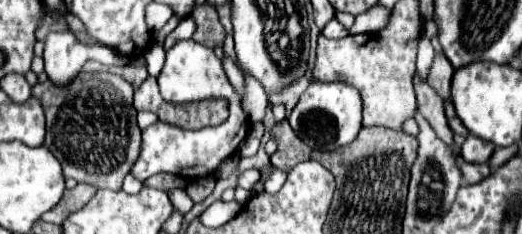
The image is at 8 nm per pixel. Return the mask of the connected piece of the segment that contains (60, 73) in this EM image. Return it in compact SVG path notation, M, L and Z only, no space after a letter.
M72 31L50 33L44 49L48 79L58 87L68 87L88 59L99 59L105 65L126 65L129 57L105 46L82 45Z

